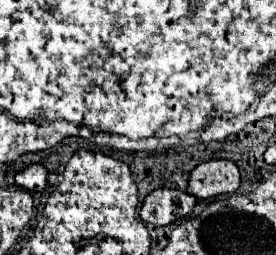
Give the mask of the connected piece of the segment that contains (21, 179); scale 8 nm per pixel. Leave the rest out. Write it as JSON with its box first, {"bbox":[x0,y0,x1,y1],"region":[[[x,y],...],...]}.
{"bbox":[16,164,48,192],"region":[[[32,164],[16,174],[16,184],[30,190],[30,192],[42,192],[48,180],[48,172],[42,164]]]}

